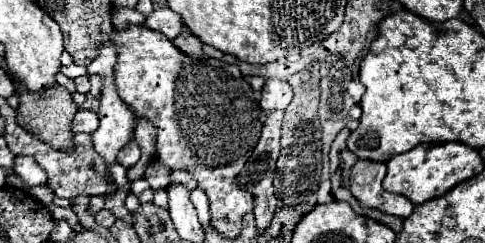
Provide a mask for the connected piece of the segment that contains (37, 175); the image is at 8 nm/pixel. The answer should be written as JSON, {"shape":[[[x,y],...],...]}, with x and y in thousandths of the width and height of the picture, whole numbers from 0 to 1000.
{"shape":[[[33,646],[33,720],[49,745],[49,778],[66,778],[78,761],[95,761],[95,704],[78,687],[78,671],[62,646]]]}

